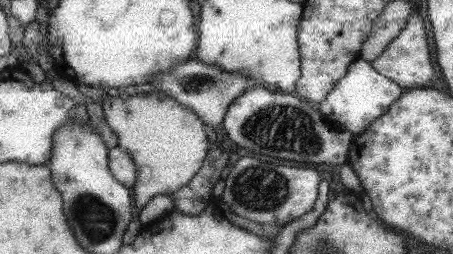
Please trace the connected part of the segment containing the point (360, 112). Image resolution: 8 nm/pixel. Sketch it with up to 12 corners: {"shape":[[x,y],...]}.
{"shape":[[355,60],[320,108],[358,136],[402,96],[369,61]]}

